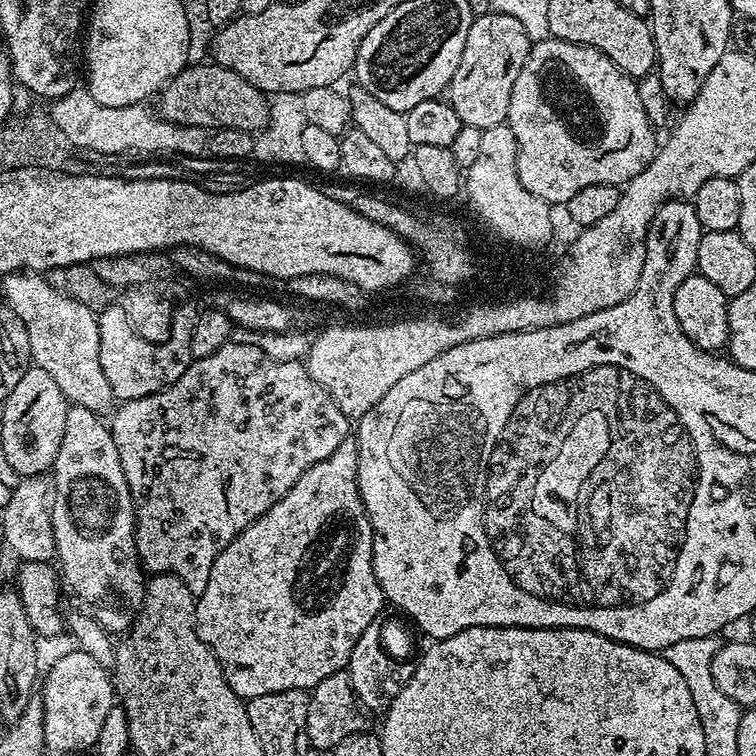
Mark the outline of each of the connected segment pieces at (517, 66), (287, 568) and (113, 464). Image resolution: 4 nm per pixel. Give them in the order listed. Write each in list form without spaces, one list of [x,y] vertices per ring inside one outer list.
[[[488,10],[485,16],[477,15],[473,19],[470,34],[466,34],[466,50],[462,50],[462,62],[458,62],[458,70],[454,70],[454,78],[446,89],[446,99],[452,105],[454,114],[458,114],[461,125],[485,129],[507,121],[510,110],[510,90],[514,90],[518,70],[522,70],[533,43],[526,30],[522,30],[522,22],[518,22],[518,18],[510,18],[510,14]]]
[[[349,438],[342,442],[342,446],[338,446],[338,450],[334,450],[334,454],[330,454],[330,458],[322,458],[322,462],[310,466],[310,470],[306,470],[306,474],[302,474],[302,478],[290,486],[282,499],[274,502],[266,514],[250,522],[250,526],[246,526],[246,530],[242,530],[242,534],[238,534],[234,542],[230,542],[230,546],[218,554],[218,558],[214,558],[206,590],[196,597],[196,633],[218,658],[230,690],[234,690],[234,694],[245,701],[250,701],[258,698],[258,694],[274,694],[278,690],[311,690],[318,686],[318,682],[322,682],[322,678],[330,678],[330,674],[345,671],[354,650],[354,642],[362,638],[362,630],[378,619],[383,608],[386,608],[384,591],[374,574],[372,561],[372,523],[358,486],[358,446],[355,439]]]
[[[69,407],[66,414],[66,430],[62,434],[62,446],[58,446],[58,454],[54,458],[50,469],[50,483],[52,486],[52,529],[54,530],[54,546],[56,547],[55,559],[58,563],[59,571],[62,573],[62,580],[65,585],[72,587],[72,592],[90,609],[92,617],[102,625],[109,634],[123,634],[132,627],[136,613],[139,612],[144,601],[144,586],[146,583],[146,573],[140,566],[140,556],[136,552],[136,507],[132,502],[130,488],[126,482],[126,476],[122,474],[122,464],[118,462],[118,446],[114,446],[111,427],[104,424],[97,413],[78,408]]]

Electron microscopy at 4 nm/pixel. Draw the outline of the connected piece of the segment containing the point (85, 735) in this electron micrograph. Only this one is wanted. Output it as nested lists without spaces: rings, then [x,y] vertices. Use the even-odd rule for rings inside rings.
[[[79,650],[64,652],[42,676],[38,698],[42,702],[44,746],[52,752],[84,752],[95,749],[106,714],[114,707],[114,681],[109,669]]]

